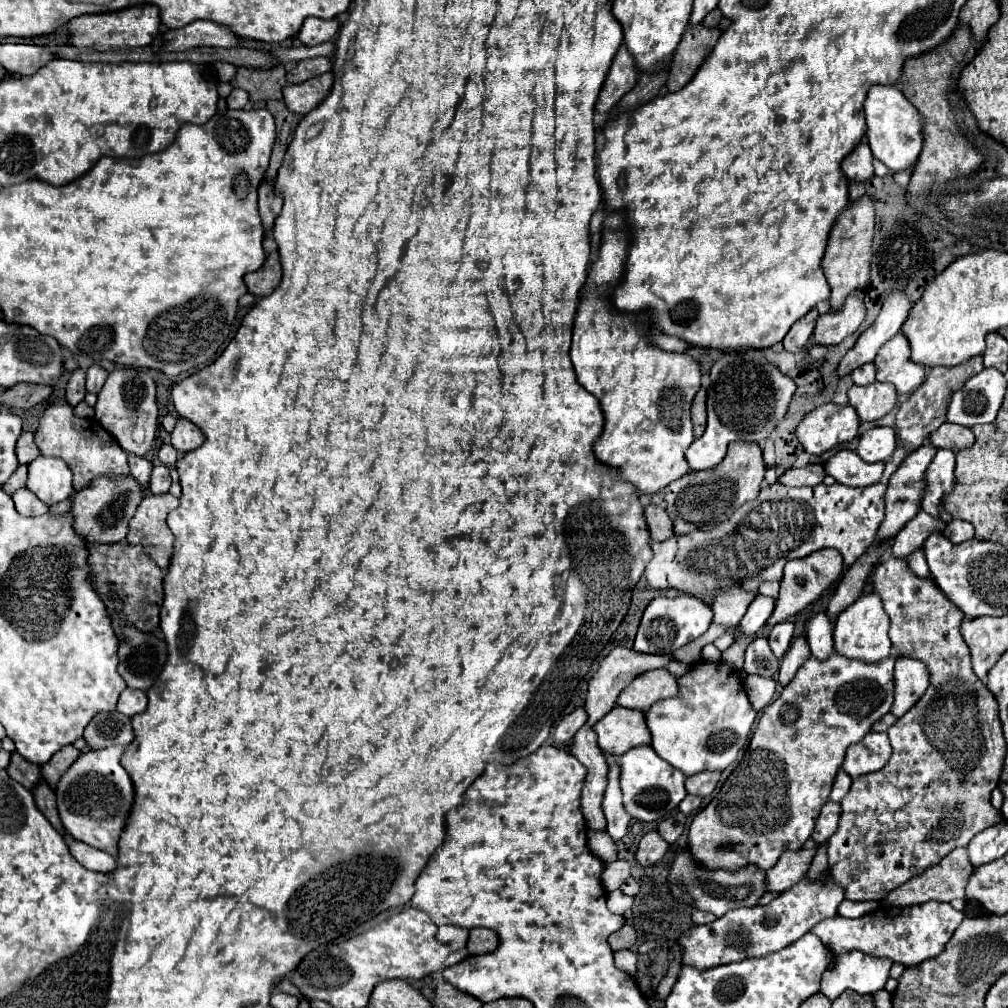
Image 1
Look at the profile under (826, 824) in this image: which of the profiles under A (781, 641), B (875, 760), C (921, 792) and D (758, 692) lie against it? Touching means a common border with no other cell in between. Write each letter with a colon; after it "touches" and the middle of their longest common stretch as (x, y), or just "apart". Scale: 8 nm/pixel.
A: apart
B: apart
C: touches (838, 822)
D: apart

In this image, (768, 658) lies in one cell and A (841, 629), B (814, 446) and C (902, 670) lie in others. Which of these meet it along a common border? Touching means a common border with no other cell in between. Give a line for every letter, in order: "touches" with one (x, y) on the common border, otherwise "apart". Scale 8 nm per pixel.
A: apart
B: apart
C: apart

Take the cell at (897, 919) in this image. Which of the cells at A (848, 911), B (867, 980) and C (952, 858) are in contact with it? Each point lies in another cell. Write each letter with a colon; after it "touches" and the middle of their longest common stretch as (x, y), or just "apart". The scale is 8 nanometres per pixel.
A: touches (857, 917)
B: touches (866, 953)
C: touches (916, 904)

